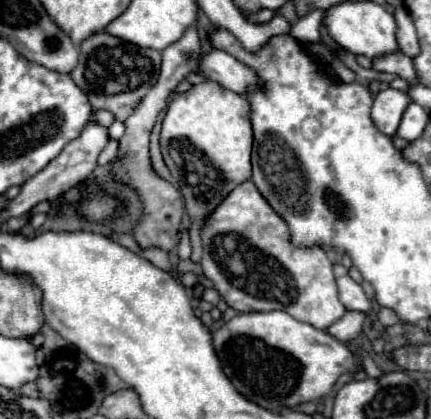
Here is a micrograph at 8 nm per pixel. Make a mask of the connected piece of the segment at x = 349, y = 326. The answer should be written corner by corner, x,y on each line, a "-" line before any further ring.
346,312
338,322
328,326
326,332
330,336
334,336
336,340
340,340
340,342
352,342
360,334
364,320
366,318
360,312

